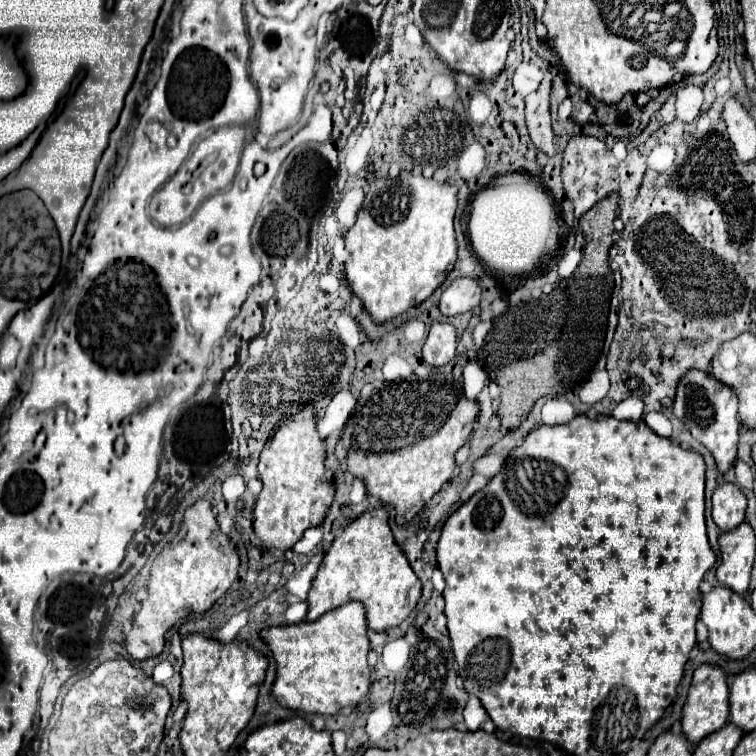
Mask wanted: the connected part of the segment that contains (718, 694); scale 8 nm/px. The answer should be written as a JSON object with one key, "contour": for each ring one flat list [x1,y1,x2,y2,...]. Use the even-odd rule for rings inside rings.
{"contour":[[701,664,691,680,691,688,689,688,689,696,683,708,683,732,687,734,687,738,697,744,699,740,703,740,707,734,719,730,721,726,725,726,729,720,729,688,727,688,727,674,721,670,721,666,717,664]]}

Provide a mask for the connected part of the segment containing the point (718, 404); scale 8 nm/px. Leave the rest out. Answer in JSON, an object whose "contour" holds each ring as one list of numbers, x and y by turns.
{"contour":[[689,368,677,384,677,396,673,404,673,414,679,418,699,440,717,462,719,472,725,472,737,458,737,440,739,440,739,418,737,418,737,392,727,384,719,382,709,372]]}

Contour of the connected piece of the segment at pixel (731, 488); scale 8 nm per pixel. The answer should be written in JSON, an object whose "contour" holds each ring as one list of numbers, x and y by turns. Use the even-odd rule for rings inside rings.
{"contour":[[719,482,713,492,713,520,721,532,733,530,745,520,747,498,737,484]]}

